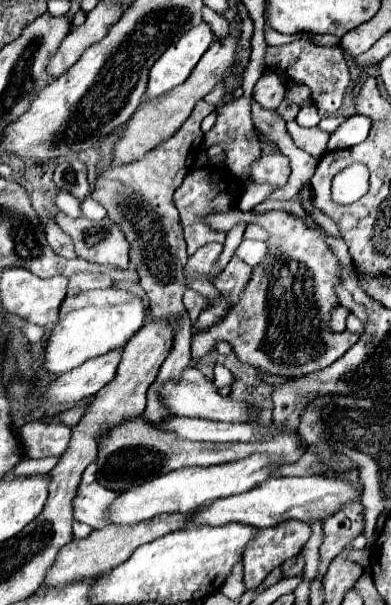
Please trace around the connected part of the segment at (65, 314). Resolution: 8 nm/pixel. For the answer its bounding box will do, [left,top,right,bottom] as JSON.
[44,286,144,376]

